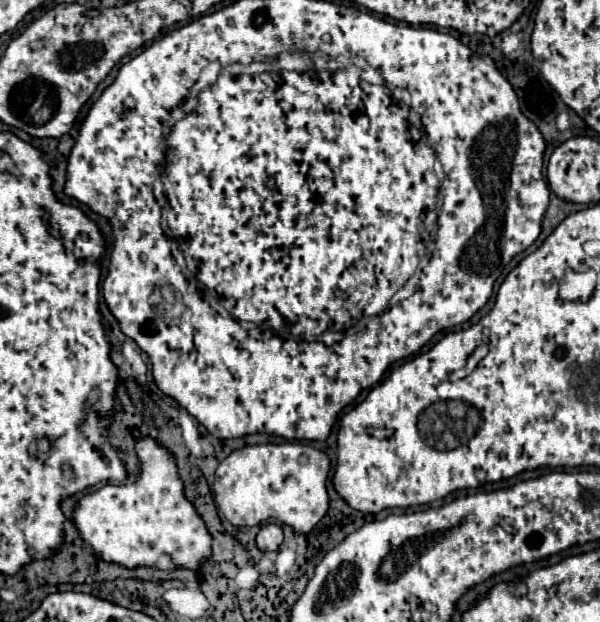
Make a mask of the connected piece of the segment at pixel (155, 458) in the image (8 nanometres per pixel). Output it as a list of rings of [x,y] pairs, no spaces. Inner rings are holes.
[[[138,437],[136,441],[138,453],[138,481],[126,485],[104,485],[94,493],[88,493],[80,499],[74,509],[74,525],[80,533],[80,539],[88,549],[92,549],[94,557],[106,563],[116,563],[126,569],[136,567],[158,567],[158,559],[168,555],[174,563],[174,569],[190,569],[202,575],[204,561],[210,559],[212,553],[212,535],[206,529],[204,519],[196,511],[194,503],[184,495],[184,481],[178,473],[176,457],[164,445],[154,441],[152,437]]]

